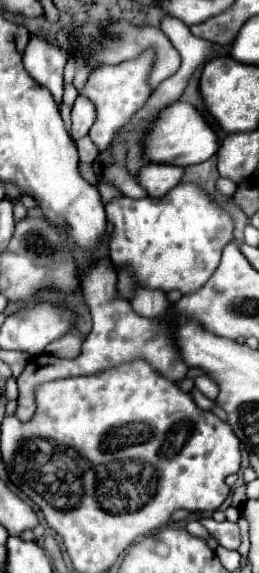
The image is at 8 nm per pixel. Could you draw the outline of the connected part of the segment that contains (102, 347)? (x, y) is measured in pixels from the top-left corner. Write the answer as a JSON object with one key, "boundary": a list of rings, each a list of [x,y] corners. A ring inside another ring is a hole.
{"boundary":[[[109,257],[99,259],[95,265],[87,267],[81,275],[81,289],[85,303],[89,305],[91,317],[93,317],[93,329],[89,337],[83,341],[83,349],[79,357],[75,359],[59,359],[51,357],[53,363],[43,365],[39,359],[29,361],[21,377],[17,379],[19,383],[19,407],[17,407],[17,417],[21,421],[29,421],[31,415],[35,413],[35,389],[41,383],[63,379],[63,377],[77,377],[77,375],[93,375],[99,371],[105,371],[109,367],[121,365],[129,359],[139,359],[145,357],[161,375],[167,379],[179,383],[185,379],[189,367],[177,353],[177,347],[173,343],[173,325],[169,321],[163,323],[163,319],[141,319],[135,311],[131,311],[131,305],[123,299],[117,297],[117,273]]]}

